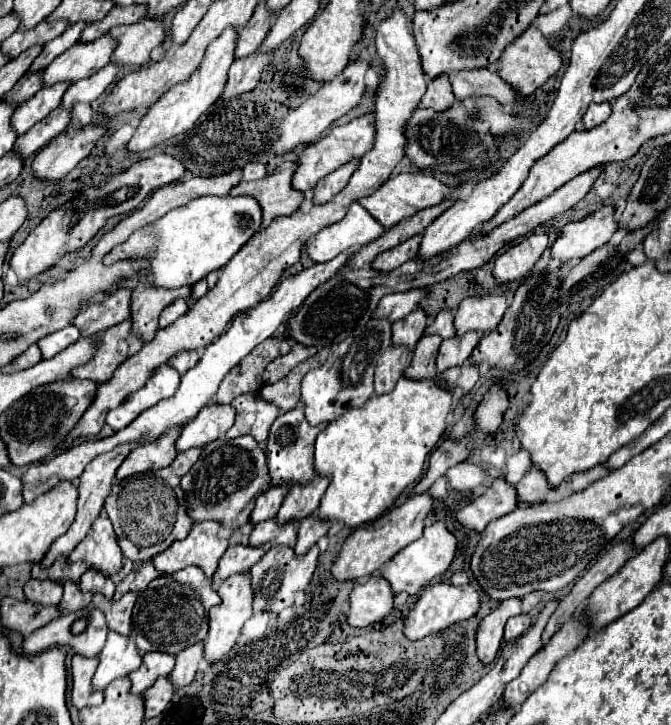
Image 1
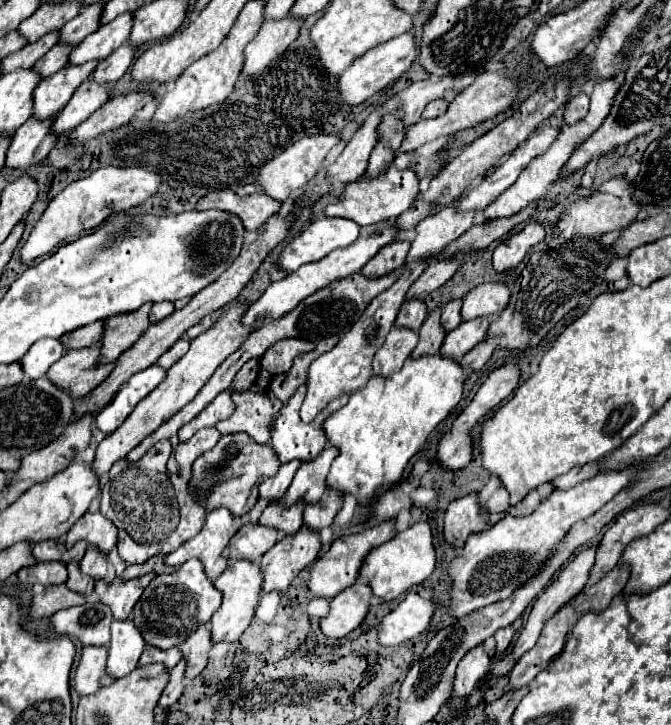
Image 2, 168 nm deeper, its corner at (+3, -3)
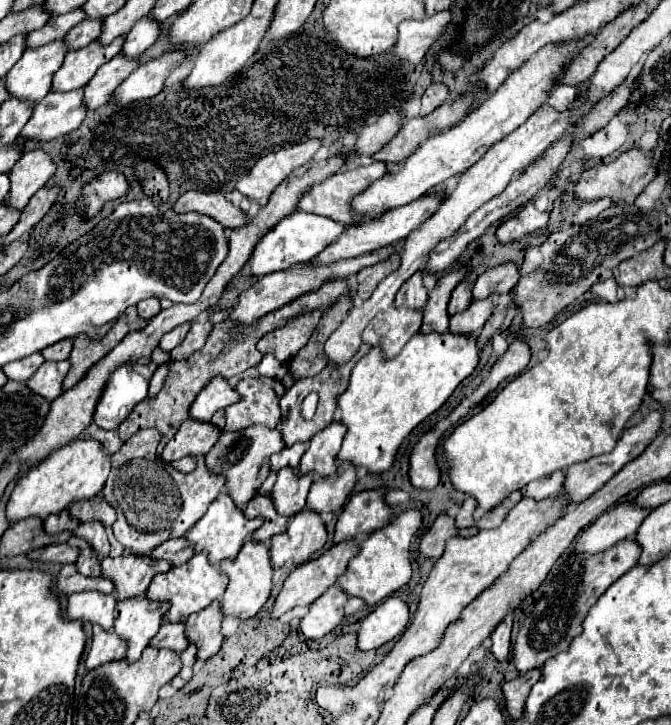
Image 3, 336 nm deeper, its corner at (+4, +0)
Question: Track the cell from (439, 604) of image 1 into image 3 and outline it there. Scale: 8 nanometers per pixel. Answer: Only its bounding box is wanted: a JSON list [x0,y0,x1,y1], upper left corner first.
[358,596,410,650]

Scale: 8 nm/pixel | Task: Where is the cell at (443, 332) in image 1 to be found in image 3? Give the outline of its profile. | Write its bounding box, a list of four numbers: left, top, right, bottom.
[448,280,472,316]

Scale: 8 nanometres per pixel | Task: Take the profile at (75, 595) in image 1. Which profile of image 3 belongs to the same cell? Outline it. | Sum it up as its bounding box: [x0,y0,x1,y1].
[68,536,100,576]

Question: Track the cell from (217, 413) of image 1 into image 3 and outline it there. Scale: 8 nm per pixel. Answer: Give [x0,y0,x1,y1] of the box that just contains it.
[190,378,238,422]

